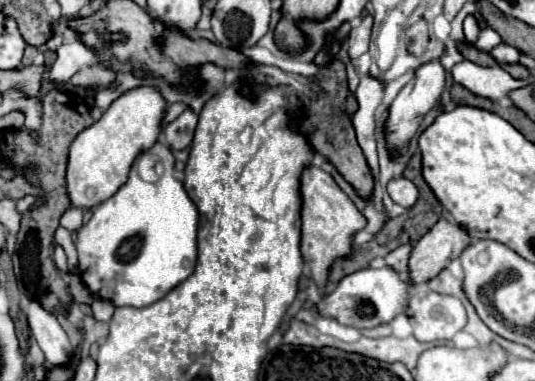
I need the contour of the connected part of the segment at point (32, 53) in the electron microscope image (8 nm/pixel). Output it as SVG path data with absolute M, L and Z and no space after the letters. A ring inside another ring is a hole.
M27 45L22 58L22 67L26 67L32 64L44 64L44 56L36 47Z

